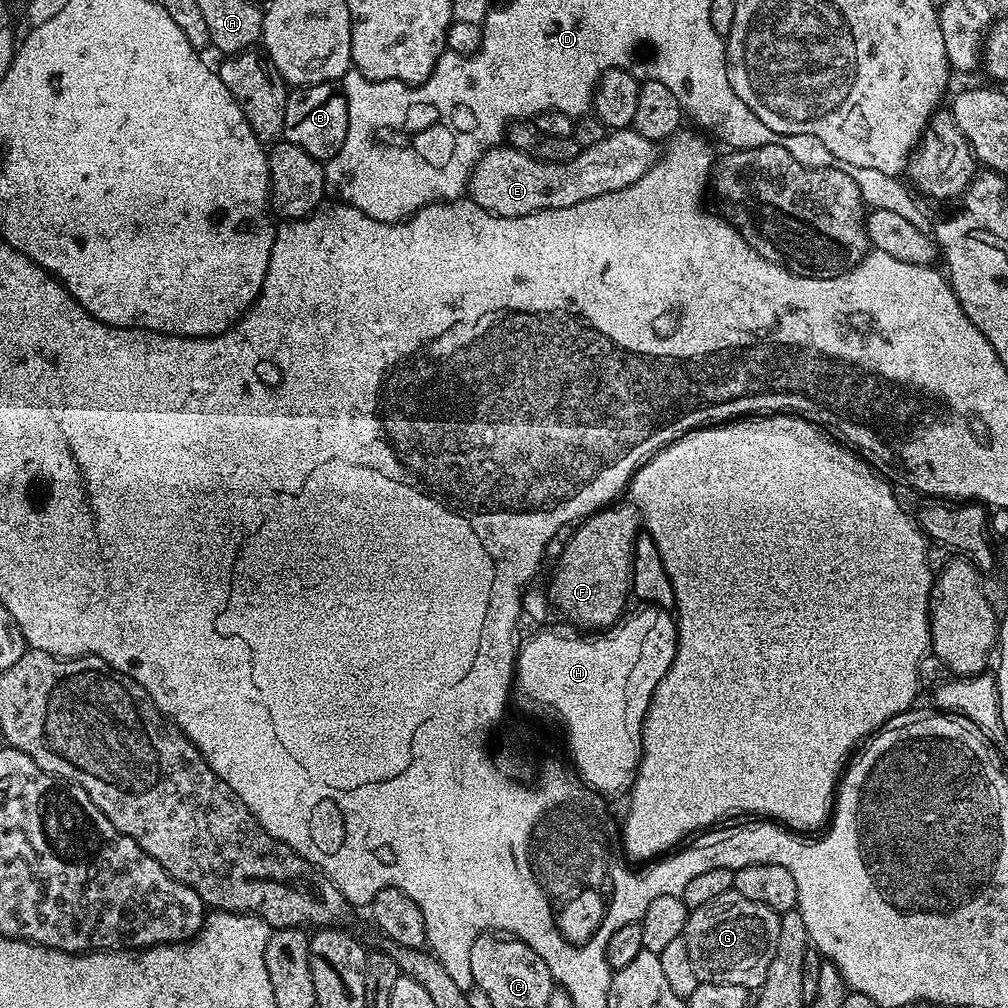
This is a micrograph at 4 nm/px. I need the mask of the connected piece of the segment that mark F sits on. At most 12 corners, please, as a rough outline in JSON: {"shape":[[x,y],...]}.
{"shape":[[605,506],[569,538],[551,603],[584,630],[630,600],[642,521]]}

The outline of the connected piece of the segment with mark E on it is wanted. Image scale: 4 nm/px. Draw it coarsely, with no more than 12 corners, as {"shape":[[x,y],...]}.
{"shape":[[613,131],[565,164],[485,152],[467,195],[495,216],[565,208],[642,178],[653,141]]}

